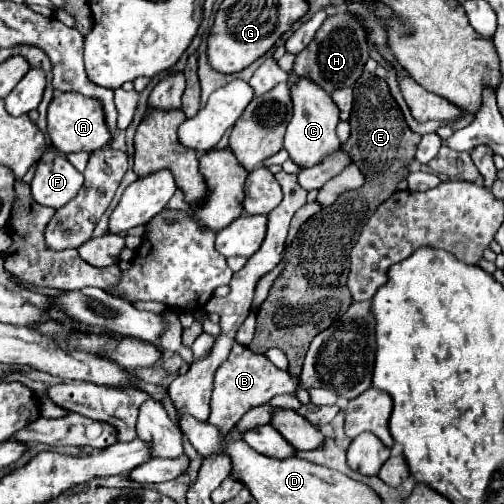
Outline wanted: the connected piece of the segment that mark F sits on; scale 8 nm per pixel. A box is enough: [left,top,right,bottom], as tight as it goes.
[31,149,83,209]

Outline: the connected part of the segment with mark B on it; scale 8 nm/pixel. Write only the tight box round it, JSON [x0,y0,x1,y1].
[209,341,299,433]

